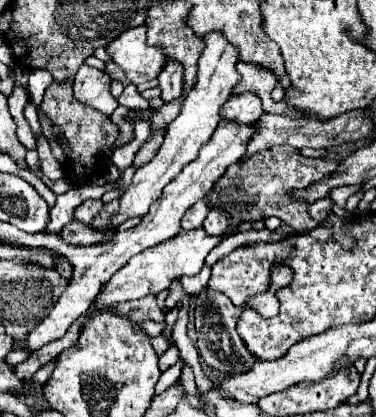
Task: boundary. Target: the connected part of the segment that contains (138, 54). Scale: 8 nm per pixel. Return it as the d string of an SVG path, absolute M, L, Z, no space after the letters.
M144 26L122 32L114 42L110 42L110 46L106 46L106 52L112 62L116 62L126 72L126 78L134 86L156 78L166 60L162 48L146 44Z

